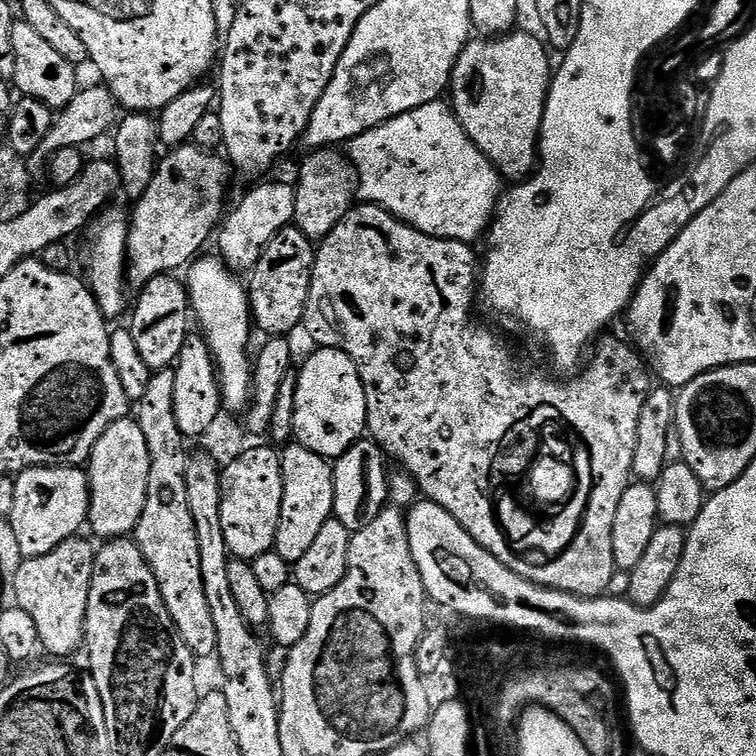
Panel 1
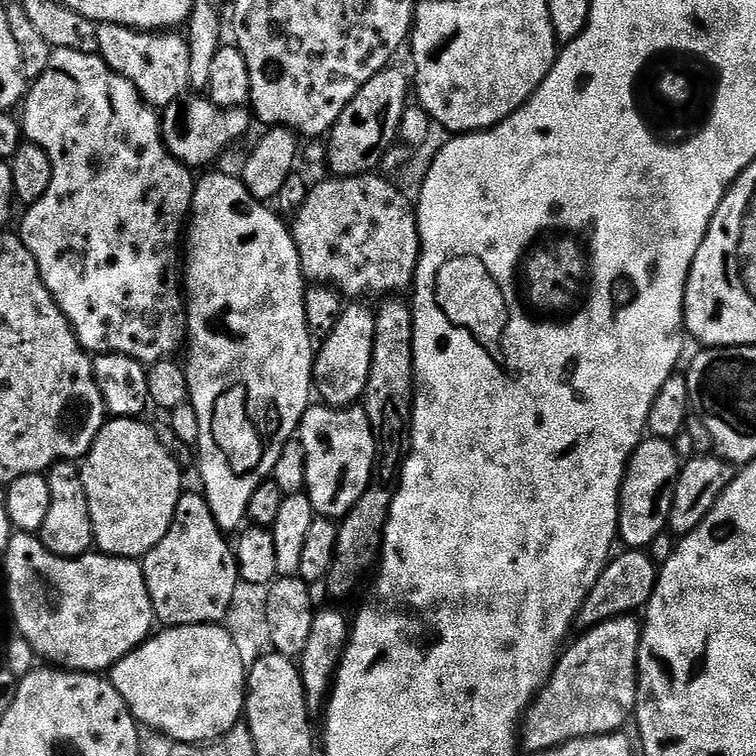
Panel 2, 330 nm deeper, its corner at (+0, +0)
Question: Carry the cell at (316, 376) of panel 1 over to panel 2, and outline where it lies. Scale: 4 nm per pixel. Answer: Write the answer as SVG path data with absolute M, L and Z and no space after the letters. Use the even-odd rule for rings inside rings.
M352 302L345 307L344 312L338 318L338 326L334 326L334 330L330 330L330 334L326 337L323 337L321 344L324 345L322 345L321 348L319 345L318 351L315 353L314 359L312 361L312 379L314 381L315 391L318 393L319 399L323 401L323 403L334 408L346 408L355 405L357 401L363 397L366 386L368 385L368 379L370 378L370 366L372 365L372 355L374 354L374 322L376 321L376 314L371 307L368 309L364 304L367 303Z

